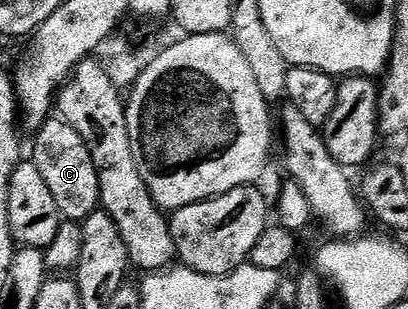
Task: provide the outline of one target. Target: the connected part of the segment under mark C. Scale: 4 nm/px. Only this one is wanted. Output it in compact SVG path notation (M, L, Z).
M50 116L32 138L31 161L35 168L39 168L51 196L55 196L55 205L59 207L62 219L84 222L87 216L94 214L100 207L101 193L99 172L95 168L95 160L91 160L91 151L83 141L83 136L79 136L79 132L75 132L75 128L71 128L71 124L64 122L61 117Z

